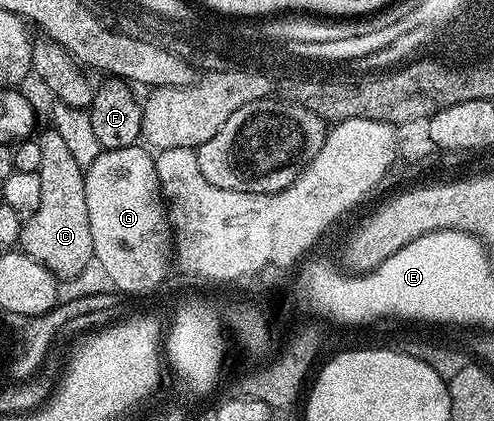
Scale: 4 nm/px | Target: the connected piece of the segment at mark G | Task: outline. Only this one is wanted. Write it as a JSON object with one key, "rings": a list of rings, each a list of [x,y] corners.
{"rings":[[[145,146],[103,151],[92,165],[84,168],[84,193],[88,201],[88,225],[92,225],[94,263],[102,266],[115,292],[142,295],[154,291],[172,271],[172,228],[168,208],[162,197],[162,186],[156,177],[154,155]]]}

